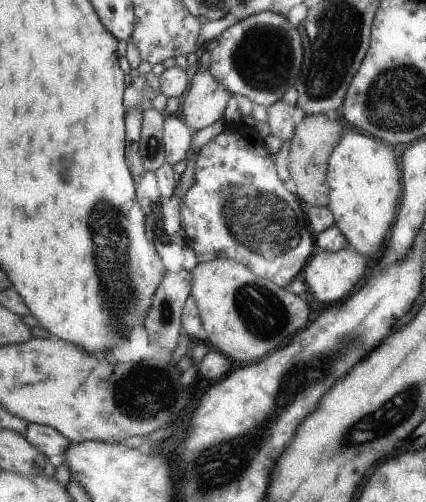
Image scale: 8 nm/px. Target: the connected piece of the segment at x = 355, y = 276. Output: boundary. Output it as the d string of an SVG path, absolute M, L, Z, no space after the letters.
M316 248L313 256L310 256L309 264L306 264L304 272L302 272L302 279L308 287L307 295L312 300L330 304L330 302L338 302L344 296L348 296L348 292L352 292L352 288L360 282L360 278L366 272L366 256L356 252L352 248L344 248L342 251L330 252Z

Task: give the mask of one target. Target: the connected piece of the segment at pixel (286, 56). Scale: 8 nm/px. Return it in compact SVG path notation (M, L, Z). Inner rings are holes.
M268 10L248 16L224 30L216 41L218 46L211 48L208 72L222 88L232 95L246 96L253 104L274 104L301 76L304 52L300 34L280 14Z

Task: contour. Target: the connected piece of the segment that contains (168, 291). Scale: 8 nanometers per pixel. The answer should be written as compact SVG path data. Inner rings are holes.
M184 269L181 273L168 271L162 278L144 321L150 344L166 348L168 352L177 348L182 334L183 307L191 295L191 279L191 274Z

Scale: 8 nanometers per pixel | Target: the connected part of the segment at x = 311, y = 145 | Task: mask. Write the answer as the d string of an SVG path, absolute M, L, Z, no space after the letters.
M310 114L295 126L292 146L288 152L288 168L298 189L296 195L300 196L302 202L308 207L329 204L329 184L326 184L329 157L333 155L333 149L337 147L338 140L342 139L342 132L346 129L345 125L341 118L332 120L326 114Z

